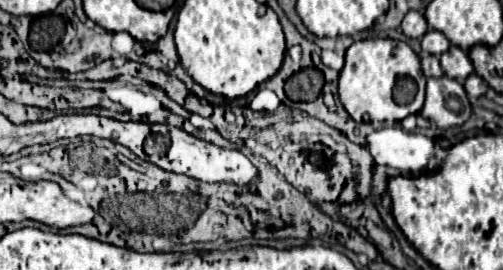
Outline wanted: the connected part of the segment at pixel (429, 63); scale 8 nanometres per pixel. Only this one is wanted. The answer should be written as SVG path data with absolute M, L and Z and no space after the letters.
M422 53L420 61L422 61L422 73L424 73L426 77L440 77L440 75L444 75L444 71L442 71L440 61L438 61L436 55Z

